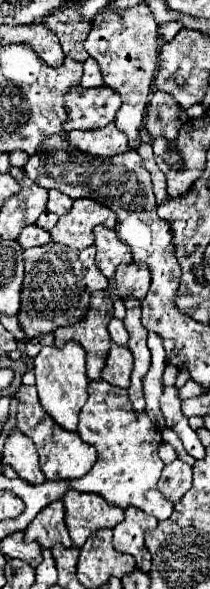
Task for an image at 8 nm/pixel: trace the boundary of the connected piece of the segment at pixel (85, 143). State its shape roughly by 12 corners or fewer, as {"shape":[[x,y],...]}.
{"shape":[[115,122],[99,130],[73,130],[67,138],[81,152],[103,158],[129,150]]}

